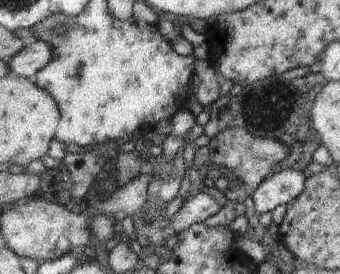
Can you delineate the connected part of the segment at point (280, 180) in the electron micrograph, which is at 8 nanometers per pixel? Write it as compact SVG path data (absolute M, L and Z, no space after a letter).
M284 168L270 178L266 178L250 195L256 213L258 215L272 213L278 206L287 206L301 195L305 181L304 171L292 170L292 168Z

